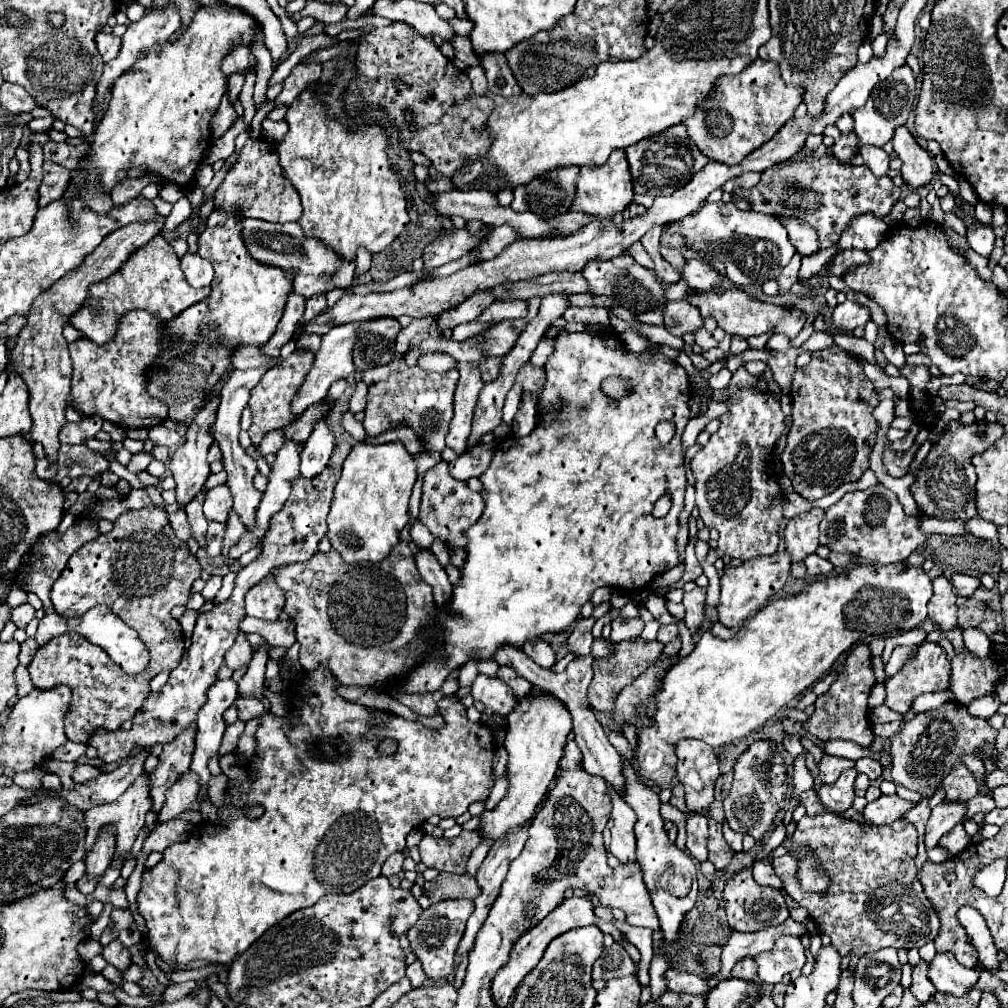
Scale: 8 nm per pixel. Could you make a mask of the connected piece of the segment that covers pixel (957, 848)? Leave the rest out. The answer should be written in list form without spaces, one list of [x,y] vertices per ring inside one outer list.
[[[956,825],[950,833],[942,835],[942,841],[940,841],[940,845],[942,845],[942,847],[946,847],[952,855],[962,853],[962,849],[966,849],[966,845],[968,845],[968,843],[970,843],[970,837],[966,835],[964,825]]]

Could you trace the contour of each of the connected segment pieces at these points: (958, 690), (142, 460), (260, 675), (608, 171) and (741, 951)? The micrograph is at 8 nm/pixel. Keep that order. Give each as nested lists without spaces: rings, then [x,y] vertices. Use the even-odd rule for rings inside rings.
[[[990,649],[990,657],[982,661],[966,651],[954,655],[952,679],[948,689],[962,705],[968,705],[972,699],[994,693],[996,683],[1000,681],[1000,673],[1006,675],[1006,659],[1002,659],[996,649]],[[990,657],[996,657],[996,661],[990,661]]]
[[[140,451],[140,453],[132,455],[132,459],[128,461],[126,469],[132,471],[132,473],[140,473],[140,471],[144,471],[150,465],[150,461],[152,461],[152,455],[146,453],[146,451]]]
[[[260,647],[250,665],[248,671],[244,673],[244,677],[238,683],[238,695],[242,697],[258,697],[262,699],[262,691],[264,691],[264,669],[266,669],[266,661],[268,661],[268,647]]]
[[[618,149],[618,153],[610,155],[610,161],[602,165],[602,169],[580,169],[578,189],[576,189],[576,203],[572,211],[584,211],[598,219],[612,219],[614,213],[622,213],[628,203],[632,201],[632,177],[626,161],[626,153]]]
[[[788,917],[786,923],[778,925],[778,927],[770,927],[770,929],[764,929],[764,931],[758,931],[758,933],[738,933],[734,931],[722,951],[722,971],[708,979],[710,985],[716,985],[718,981],[722,981],[724,977],[730,977],[730,969],[736,965],[736,961],[744,959],[744,957],[756,957],[758,953],[762,951],[768,951],[772,949],[774,941],[780,937],[780,935],[791,935],[795,937],[802,937],[806,931],[806,925],[804,923],[790,923],[792,919]]]

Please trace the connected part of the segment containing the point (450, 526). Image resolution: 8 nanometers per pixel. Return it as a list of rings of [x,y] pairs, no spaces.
[[[440,461],[432,469],[428,469],[426,475],[422,477],[422,481],[424,481],[422,483],[422,505],[420,505],[418,519],[446,547],[464,549],[466,543],[468,543],[464,533],[468,531],[468,527],[472,527],[480,519],[480,515],[484,511],[484,499],[480,497],[480,493],[470,491],[464,481],[458,481],[458,479],[450,477],[446,461]]]

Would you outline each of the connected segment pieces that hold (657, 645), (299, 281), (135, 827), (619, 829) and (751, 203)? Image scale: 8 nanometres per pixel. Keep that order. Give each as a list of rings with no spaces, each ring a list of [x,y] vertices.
[[[636,637],[636,639],[630,639],[630,641],[622,641],[622,643],[612,643],[612,655],[594,659],[594,665],[592,665],[594,679],[592,679],[590,689],[588,689],[590,707],[594,711],[608,711],[608,713],[612,713],[618,693],[626,685],[630,685],[640,673],[644,673],[648,669],[648,665],[662,653],[662,649],[664,649],[664,645],[660,641],[646,641],[644,643],[642,637]]]
[[[244,219],[244,241],[250,255],[266,265],[276,265],[282,269],[298,269],[294,279],[294,293],[310,299],[316,293],[328,293],[336,287],[348,289],[354,281],[354,261],[338,261],[326,245],[320,241],[312,241],[302,233],[298,223],[270,223],[262,219]]]
[[[146,775],[138,777],[126,793],[102,807],[94,807],[85,811],[85,825],[87,828],[85,845],[86,855],[95,845],[93,836],[97,835],[99,821],[112,821],[116,825],[116,855],[128,853],[132,843],[136,841],[138,831],[144,827],[144,817],[150,811],[150,783],[146,781]]]
[[[608,785],[608,793],[612,797],[612,841],[608,851],[620,861],[620,863],[632,863],[636,861],[636,837],[634,837],[634,825],[636,825],[636,813],[630,805]]]
[[[800,153],[762,171],[760,183],[752,189],[734,189],[732,193],[732,203],[742,211],[760,211],[780,219],[798,217],[818,231],[822,247],[838,243],[840,235],[858,215],[872,213],[878,219],[884,219],[898,199],[900,187],[896,187],[890,177],[874,177],[864,165],[842,165],[834,155],[810,161],[810,155],[802,157]]]

